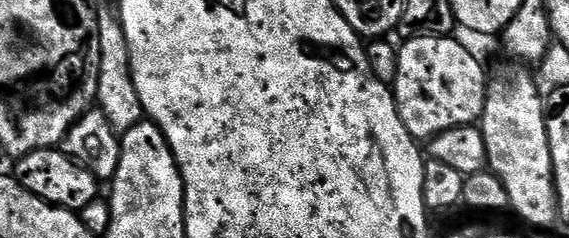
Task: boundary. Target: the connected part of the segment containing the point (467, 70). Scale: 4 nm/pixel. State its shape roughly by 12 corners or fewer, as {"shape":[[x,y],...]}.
{"shape":[[446,35],[398,47],[396,108],[417,141],[471,127],[489,76]]}

